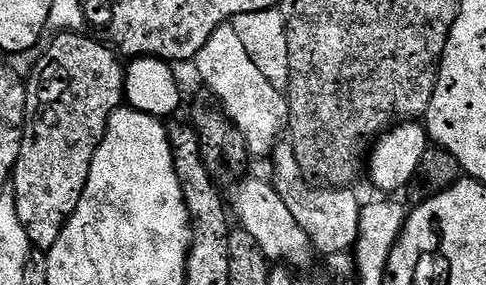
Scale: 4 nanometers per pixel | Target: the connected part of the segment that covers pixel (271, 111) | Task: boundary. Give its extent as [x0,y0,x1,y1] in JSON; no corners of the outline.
[195,25,289,156]

